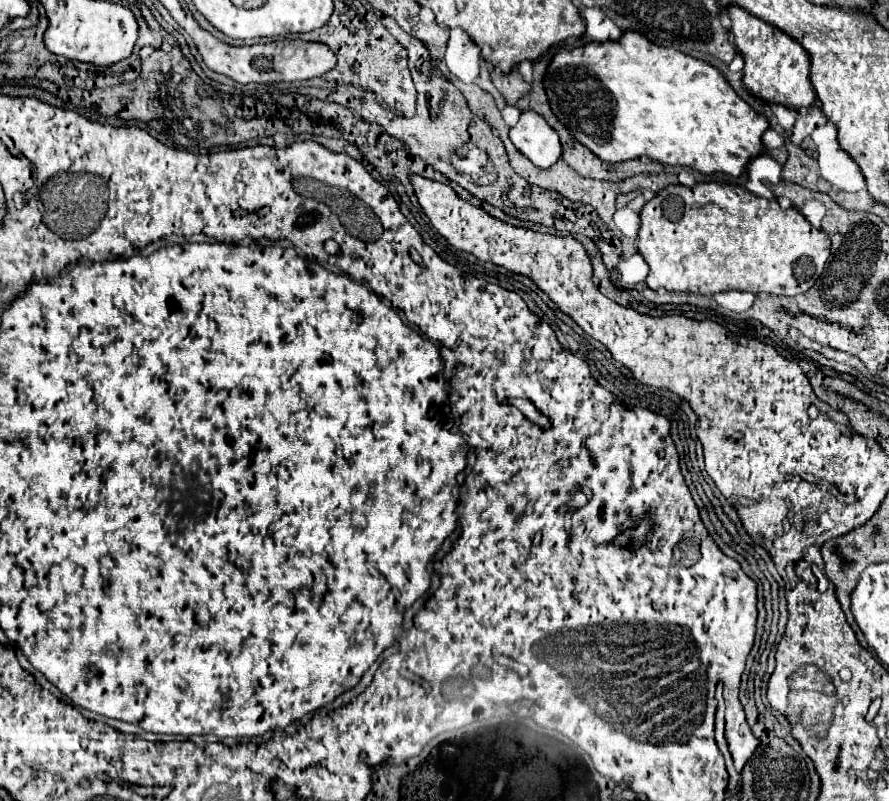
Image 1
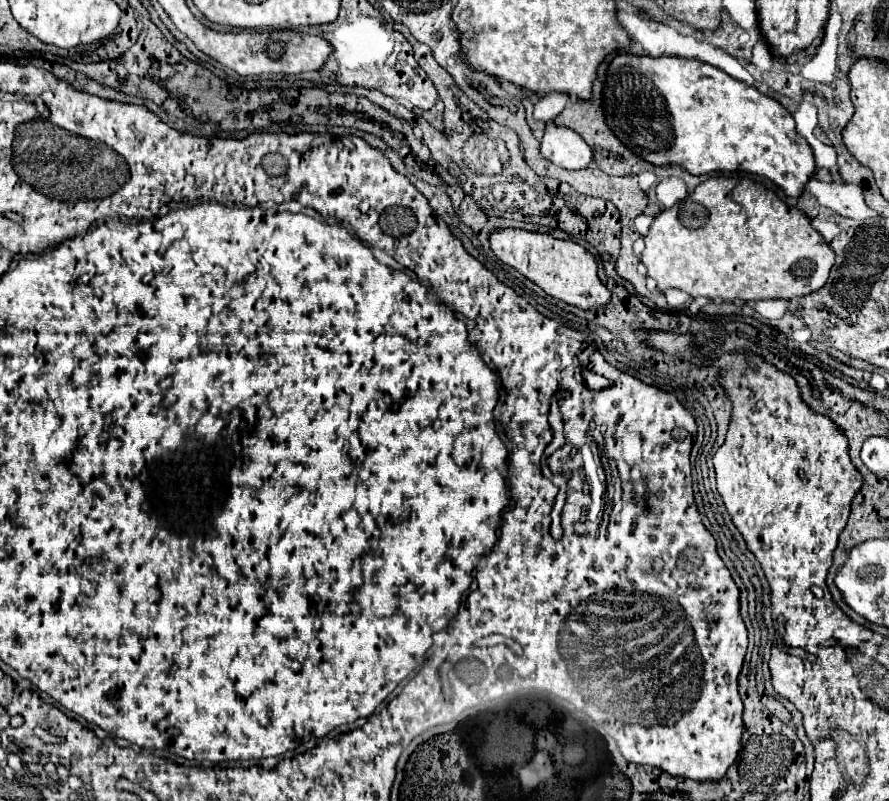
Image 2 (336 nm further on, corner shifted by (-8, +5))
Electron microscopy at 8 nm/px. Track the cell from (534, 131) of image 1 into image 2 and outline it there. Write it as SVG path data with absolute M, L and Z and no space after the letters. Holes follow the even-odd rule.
M552 121L546 125L546 133L540 145L542 155L562 169L586 169L594 153L590 145L568 127L556 127Z

